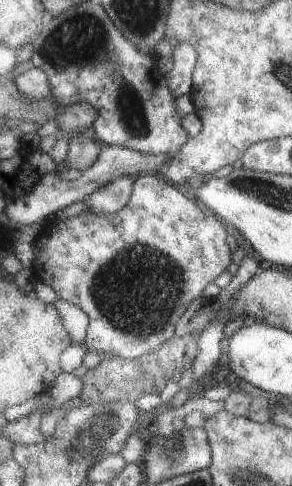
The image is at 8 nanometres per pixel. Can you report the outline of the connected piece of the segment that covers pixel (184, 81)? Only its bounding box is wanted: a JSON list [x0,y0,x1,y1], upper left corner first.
[167,43,199,97]

